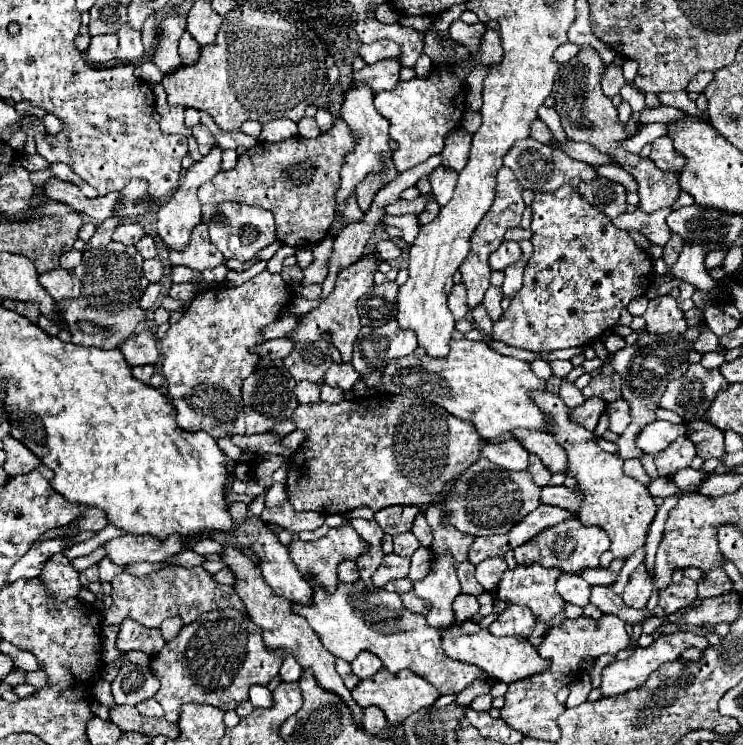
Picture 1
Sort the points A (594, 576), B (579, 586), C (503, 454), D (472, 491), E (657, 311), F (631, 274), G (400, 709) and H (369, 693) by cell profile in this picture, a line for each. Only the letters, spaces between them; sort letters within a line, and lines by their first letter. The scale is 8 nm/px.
A
B
C
D
E
F
G H

